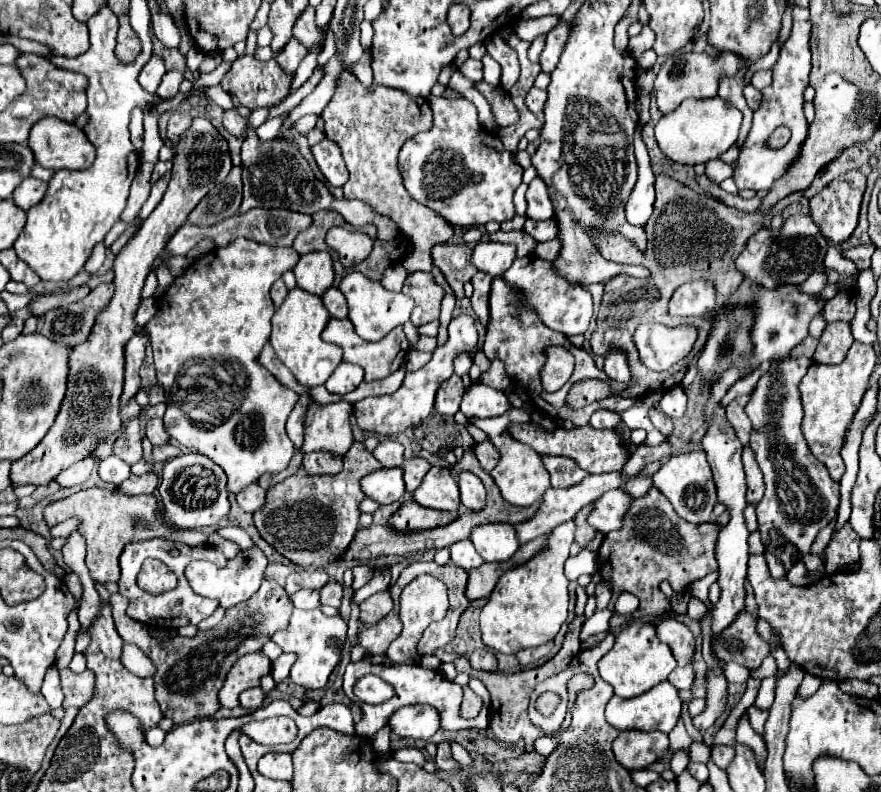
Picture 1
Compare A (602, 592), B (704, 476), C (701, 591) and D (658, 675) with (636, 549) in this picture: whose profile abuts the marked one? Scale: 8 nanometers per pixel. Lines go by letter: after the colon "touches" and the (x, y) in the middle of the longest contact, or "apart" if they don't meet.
A: touches (610, 591)
B: touches (675, 509)
C: touches (701, 578)
D: touches (629, 621)

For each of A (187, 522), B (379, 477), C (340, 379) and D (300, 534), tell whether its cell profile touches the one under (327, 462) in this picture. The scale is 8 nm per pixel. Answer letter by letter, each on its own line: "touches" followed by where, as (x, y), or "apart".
A: apart
B: apart
C: apart
D: touches (323, 474)

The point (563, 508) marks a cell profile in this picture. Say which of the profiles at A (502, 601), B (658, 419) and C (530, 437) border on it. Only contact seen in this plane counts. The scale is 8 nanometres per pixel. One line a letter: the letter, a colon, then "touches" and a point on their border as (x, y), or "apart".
A: touches (560, 524)
B: apart
C: touches (604, 472)

